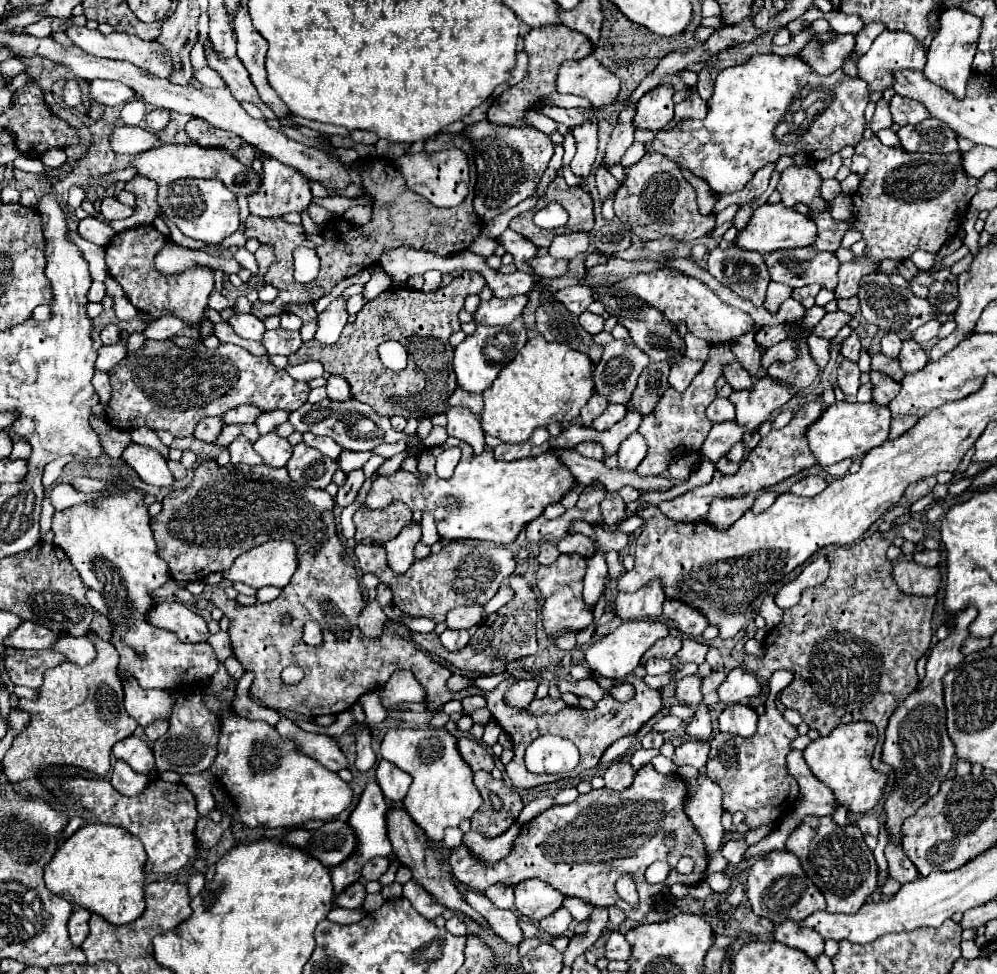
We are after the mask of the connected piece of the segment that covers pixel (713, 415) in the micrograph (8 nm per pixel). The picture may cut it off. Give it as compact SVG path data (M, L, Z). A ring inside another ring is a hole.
M715 399L705 415L709 417L711 423L723 423L723 421L735 421L735 409L733 409L733 403L729 399Z

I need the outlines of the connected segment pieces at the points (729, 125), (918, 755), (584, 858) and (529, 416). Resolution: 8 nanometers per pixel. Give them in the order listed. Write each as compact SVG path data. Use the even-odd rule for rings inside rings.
M761 53L761 55L753 55L753 57L751 57L747 63L743 63L743 65L733 65L733 67L727 67L727 69L719 71L719 75L717 75L717 79L715 79L713 95L711 95L709 101L707 101L709 111L707 111L705 119L699 119L699 121L695 121L695 119L681 119L681 121L675 121L675 127L671 127L671 129L667 129L667 127L665 127L665 129L659 129L657 135L655 135L655 139L649 141L649 143L645 145L645 151L647 151L647 153L661 153L661 155L669 157L673 163L679 165L681 171L689 171L689 173L701 177L703 181L707 181L709 187L711 187L715 193L735 193L735 191L739 191L739 189L745 187L745 183L753 177L753 173L755 173L757 169L761 169L765 163L775 163L781 155L795 155L795 153L799 153L799 151L805 151L805 153L811 155L815 161L819 161L819 159L827 159L829 155L837 153L837 151L843 149L845 145L851 145L851 147L853 147L855 143L859 143L861 137L863 137L863 129L865 129L863 111L865 111L867 103L869 103L867 83L865 83L863 79L859 79L859 77L847 77L841 69L837 69L835 73L823 77L823 75L813 73L799 57L791 57L791 55L789 55L789 57L781 57L781 55L773 55L773 53Z
M969 607L955 615L955 627L951 629L945 641L939 641L927 661L925 677L919 681L917 689L897 705L893 717L889 717L889 725L885 731L883 743L883 761L893 767L895 785L891 787L889 797L885 799L885 829L889 835L889 843L901 843L901 825L907 817L911 817L927 799L937 795L941 777L947 779L951 769L951 755L955 755L955 747L947 735L945 727L945 703L943 703L943 677L951 669L955 669L963 655L959 653L961 643L967 639L967 627L977 617L977 609Z
M649 763L635 773L635 781L625 791L613 791L607 787L593 789L587 795L579 795L577 801L569 805L553 805L551 809L537 815L521 827L511 855L493 867L485 867L475 861L461 845L451 853L451 869L455 879L473 891L485 891L493 883L517 885L517 881L535 877L563 895L579 897L597 907L621 905L629 919L643 921L651 909L651 897L661 889L673 883L695 885L703 879L707 855L701 837L683 811L685 797L687 787L677 773L661 775ZM667 831L675 833L675 847L671 851L663 843ZM683 855L689 855L695 861L695 869L689 875L681 875L675 869L679 857ZM655 861L669 863L671 871L663 883L651 885L645 879L645 869ZM619 873L631 873L635 877L639 893L637 907L631 907L615 893L615 881Z
M533 337L517 353L517 357L499 373L489 389L485 389L485 407L481 413L481 427L487 435L499 437L503 443L523 443L531 437L537 427L547 427L549 423L571 423L579 417L581 407L593 395L593 363L583 353L569 349L569 345L547 343L543 337Z

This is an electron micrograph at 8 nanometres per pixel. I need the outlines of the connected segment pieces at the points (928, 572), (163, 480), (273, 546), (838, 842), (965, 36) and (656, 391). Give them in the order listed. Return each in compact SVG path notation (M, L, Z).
M913 561L895 563L891 577L905 595L935 595L941 583L939 569L923 567Z
M129 443L121 455L121 459L137 471L137 475L147 483L147 485L157 485L157 487L171 487L173 485L173 475L167 469L167 461L151 447L135 445Z
M269 541L239 555L223 577L231 583L245 583L253 589L265 585L283 589L297 569L295 547L291 541Z
M807 817L787 839L787 851L799 857L805 875L825 895L829 913L857 913L877 887L877 863L857 825L837 825L831 817Z
M949 9L941 13L941 31L935 35L929 53L927 53L927 63L925 63L925 77L933 83L939 85L943 89L947 89L949 93L953 93L957 99L965 97L965 87L967 81L971 77L971 61L975 55L975 45L977 45L977 37L979 37L979 27L981 27L981 19L965 13L961 9Z
M667 361L649 363L637 381L637 389L633 391L633 397L627 409L637 409L643 417L653 413L653 409L657 407L657 401L661 401L661 393L665 393L665 389L671 387L667 377L669 377Z

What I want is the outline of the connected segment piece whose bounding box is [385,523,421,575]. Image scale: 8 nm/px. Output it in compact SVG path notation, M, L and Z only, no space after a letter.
M411 525L407 529L401 531L401 535L397 535L395 539L391 539L389 543L385 543L385 551L387 551L387 565L397 573L403 575L415 561L413 557L413 547L415 543L421 539L421 529L419 525Z

